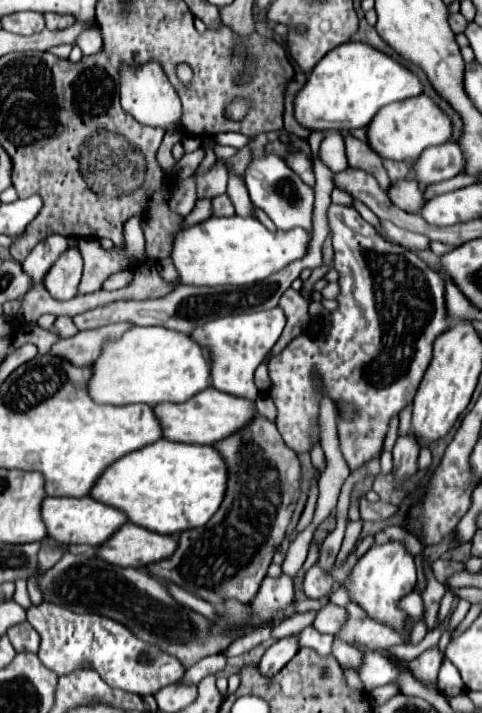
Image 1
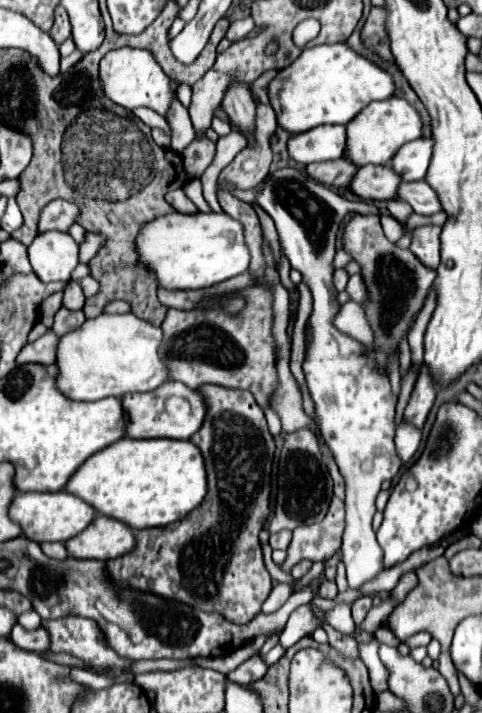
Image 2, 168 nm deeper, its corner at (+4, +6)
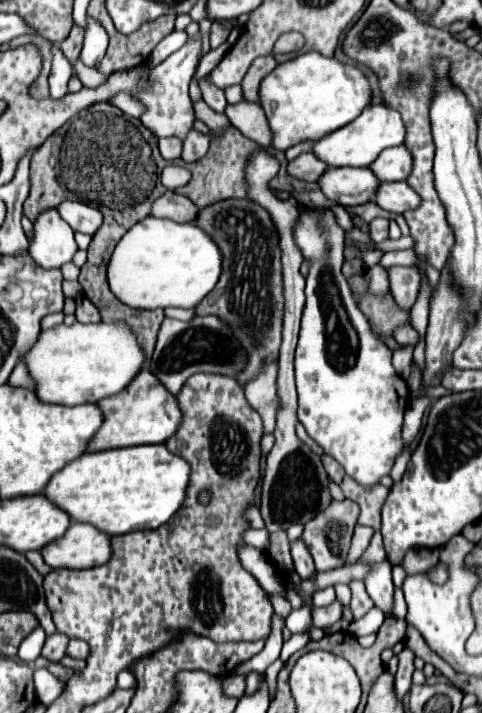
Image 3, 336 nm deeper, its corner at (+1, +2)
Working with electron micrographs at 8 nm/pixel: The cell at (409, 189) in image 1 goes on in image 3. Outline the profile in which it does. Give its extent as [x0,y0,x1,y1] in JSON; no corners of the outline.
[318,168,380,206]

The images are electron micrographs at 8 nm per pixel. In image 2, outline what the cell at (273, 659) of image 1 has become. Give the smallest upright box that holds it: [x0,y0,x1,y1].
[227,654,267,686]

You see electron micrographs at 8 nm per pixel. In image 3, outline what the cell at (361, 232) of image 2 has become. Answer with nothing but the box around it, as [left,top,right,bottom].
[368,218,389,242]

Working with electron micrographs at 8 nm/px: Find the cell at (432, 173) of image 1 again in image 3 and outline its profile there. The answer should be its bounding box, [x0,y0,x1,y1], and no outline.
[372,146,412,182]

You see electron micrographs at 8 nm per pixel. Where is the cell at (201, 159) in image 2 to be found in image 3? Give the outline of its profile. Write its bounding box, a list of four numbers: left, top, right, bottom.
[180,130,210,162]

